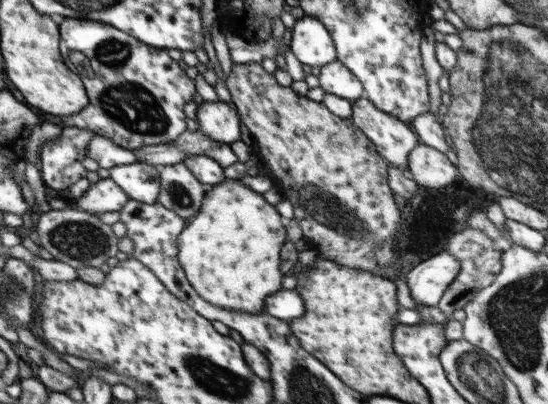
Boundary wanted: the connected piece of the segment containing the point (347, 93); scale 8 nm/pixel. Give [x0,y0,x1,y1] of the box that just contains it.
[318,60,365,102]

